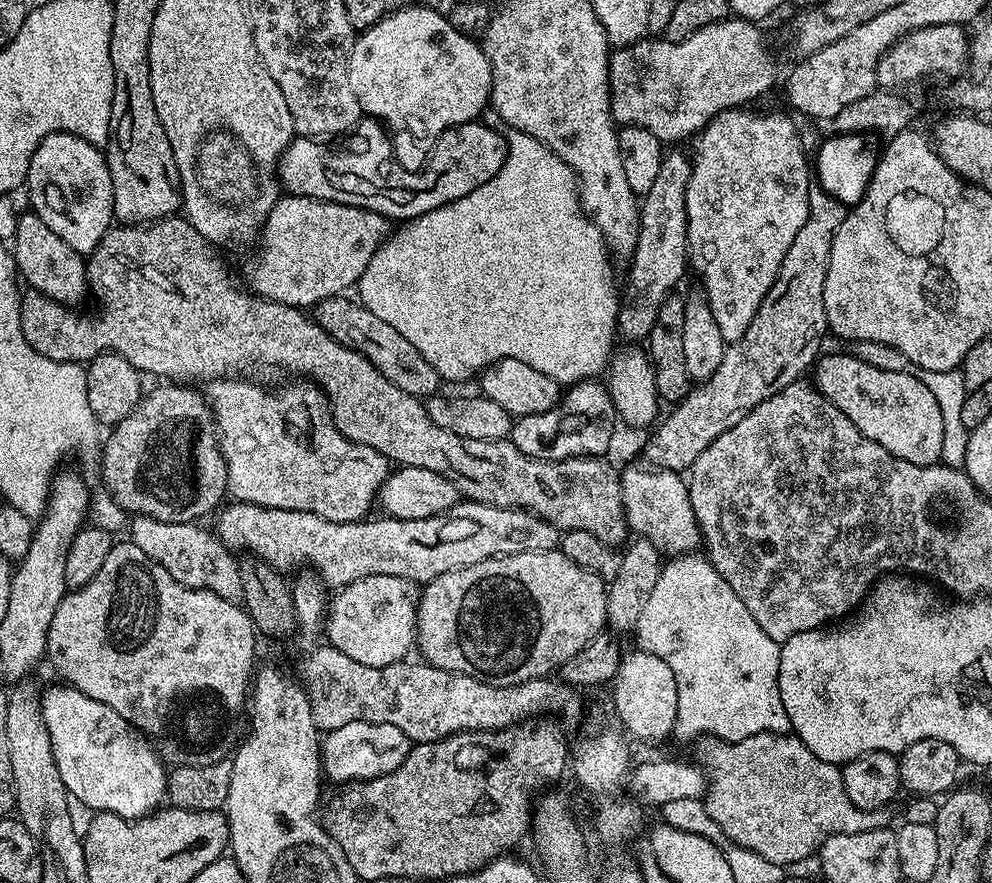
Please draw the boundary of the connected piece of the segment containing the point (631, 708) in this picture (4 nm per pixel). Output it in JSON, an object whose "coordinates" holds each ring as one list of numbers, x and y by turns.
{"coordinates":[[625,651,620,657,615,683,624,684,620,692,619,723,629,737,637,736,640,740,662,740,673,735,678,714,678,690,674,674,662,658,649,652]]}

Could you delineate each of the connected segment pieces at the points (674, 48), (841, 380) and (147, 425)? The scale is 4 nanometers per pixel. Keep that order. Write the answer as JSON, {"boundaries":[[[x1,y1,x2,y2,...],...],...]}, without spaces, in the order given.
{"boundaries":[[[729,18,726,20,719,20,710,26,702,26,702,30,698,30,694,34,690,34,690,38,685,40,665,40,663,38,641,38,635,44,626,44,617,47,611,53,608,62,608,89,612,95,612,119,616,121,617,125,627,126,633,124,634,126,642,126,646,130,650,130,650,134,654,134,654,138,658,138,665,145,672,146,675,140,684,140,695,137,700,129,711,122,711,120,718,114,729,112,731,108,744,108,751,100,758,96,764,95,772,88,772,83,776,80,776,60,772,57,772,52,768,49,768,40,764,37,764,32,759,23,751,20,742,20,739,18]],[[836,352,833,356,821,355,814,365,814,383,824,395,870,442,878,442,893,458,902,458,918,466,940,463,944,427,941,407,930,389,922,386,915,371,900,372,899,367,878,370,851,354]],[[164,382,161,388,156,388,152,393,145,395,140,403,136,405,136,409,126,418,122,418,122,422,118,422,109,432,108,441,104,444,104,453,100,456,100,472,104,475,104,484,108,487,110,495,116,499,116,504,128,514,138,516,149,516,155,520,161,520,167,524,191,524,199,521,199,516,204,516,207,512,215,513,221,507,222,501,225,499,228,491,228,471,226,470,226,462,222,458,222,450,220,449,220,441,216,434,216,421,212,419,212,410,208,407,208,401,203,395,200,396,194,392,190,386,181,386,176,382]]]}

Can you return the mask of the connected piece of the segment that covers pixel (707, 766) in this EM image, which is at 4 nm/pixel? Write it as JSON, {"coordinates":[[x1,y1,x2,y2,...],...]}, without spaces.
{"coordinates":[[763,732,762,734,754,734,750,738,742,738,733,744,728,740,720,740,716,736,705,736,695,745,695,748,695,763,703,768,704,777,708,780,708,790,702,797,702,803,706,810,706,814,720,827,720,831,725,841,727,839,732,840,728,842,731,842,735,847,754,850,754,854,766,858,766,862,770,862,771,864,778,864,781,866,796,864,799,860,806,859,807,856,815,857,817,853,819,853,822,845,826,842,826,838,830,838,834,834,858,834,859,832,865,832,866,830,883,828,889,823,886,814,887,811,859,808,854,802,850,802,850,798,846,794,846,786,842,782,841,769,835,764,818,759,818,757,815,756,815,754,813,754,795,734]]}

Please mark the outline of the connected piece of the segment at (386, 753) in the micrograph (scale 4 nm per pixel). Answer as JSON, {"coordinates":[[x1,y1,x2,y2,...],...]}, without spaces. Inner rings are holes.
{"coordinates":[[356,721,349,722,346,726,329,731,322,740,322,772,325,777,339,782,359,782,373,780,382,774,390,774,402,766,402,762,408,757,410,741,408,736,398,730,397,726,375,725,374,722]]}

